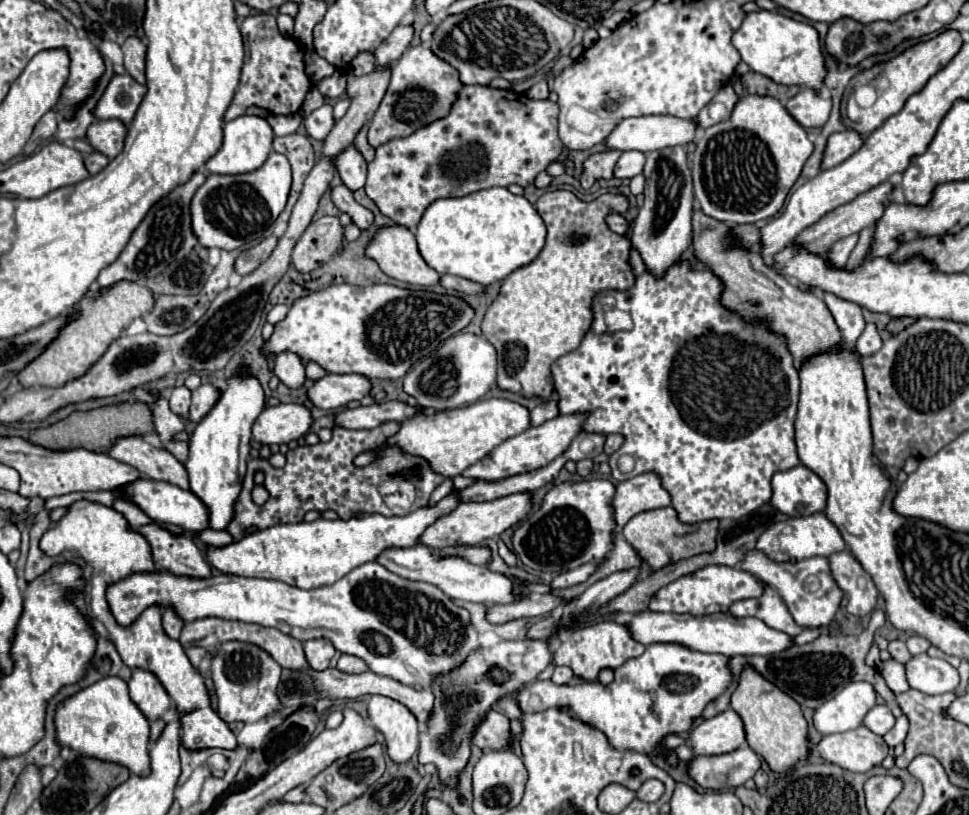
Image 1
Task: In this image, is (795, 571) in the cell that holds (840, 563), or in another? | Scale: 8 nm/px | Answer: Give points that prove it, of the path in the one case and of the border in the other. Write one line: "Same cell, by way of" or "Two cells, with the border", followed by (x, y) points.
Two cells, with the border (828, 557), (828, 563), (830, 563), (833, 578), (835, 578), (836, 583), (839, 585), (839, 588), (841, 588), (841, 590), (845, 592), (846, 600)

